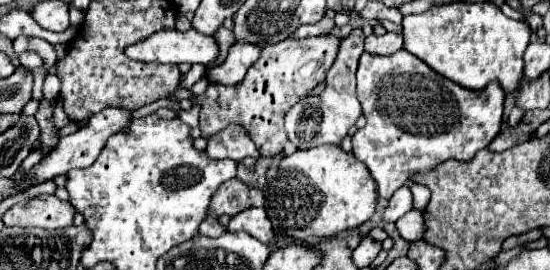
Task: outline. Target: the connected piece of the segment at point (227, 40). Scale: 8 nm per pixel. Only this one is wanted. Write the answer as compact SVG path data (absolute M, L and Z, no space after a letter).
M220 27L220 29L216 31L216 35L214 35L214 39L216 39L218 47L220 47L220 55L218 55L216 63L208 63L208 69L212 69L212 67L220 65L220 63L226 59L228 49L230 49L230 47L236 43L236 37L234 37L234 35L232 35L232 31L228 31L226 27Z

